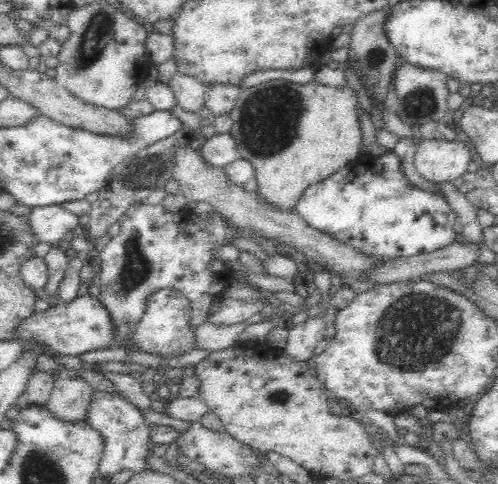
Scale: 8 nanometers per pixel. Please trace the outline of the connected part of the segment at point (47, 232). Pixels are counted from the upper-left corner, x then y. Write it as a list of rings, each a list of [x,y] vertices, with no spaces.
[[[52,203],[33,207],[30,223],[40,235],[40,242],[53,245],[66,234],[70,234],[76,226],[80,226],[80,217],[70,207]]]

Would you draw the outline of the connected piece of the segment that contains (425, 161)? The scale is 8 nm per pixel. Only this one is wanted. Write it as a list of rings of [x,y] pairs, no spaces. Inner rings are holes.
[[[463,134],[456,138],[420,139],[417,142],[415,168],[428,181],[453,181],[467,173],[473,146]]]

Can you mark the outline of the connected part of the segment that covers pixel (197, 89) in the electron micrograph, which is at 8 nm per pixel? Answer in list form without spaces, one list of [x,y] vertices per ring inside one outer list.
[[[174,71],[168,78],[169,88],[179,99],[182,110],[197,112],[204,105],[204,83],[194,74],[185,74],[182,71]]]

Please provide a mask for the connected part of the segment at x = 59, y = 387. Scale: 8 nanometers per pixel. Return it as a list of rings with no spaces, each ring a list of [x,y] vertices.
[[[79,376],[77,378],[56,379],[44,407],[56,420],[61,420],[66,424],[87,422],[89,388],[88,382]]]

